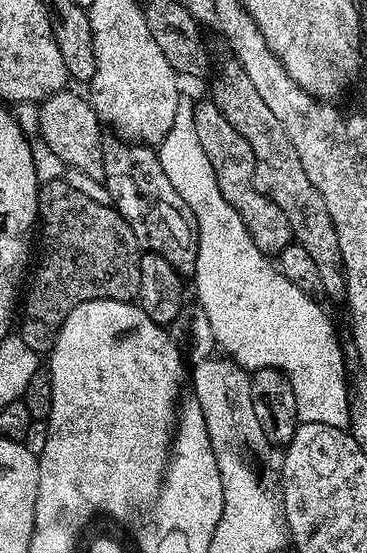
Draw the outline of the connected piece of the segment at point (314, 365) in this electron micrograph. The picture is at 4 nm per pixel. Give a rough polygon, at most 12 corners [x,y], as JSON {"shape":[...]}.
{"shape":[[180,98],[157,148],[199,235],[224,357],[280,368],[300,424],[347,428],[344,345],[219,196]]}

